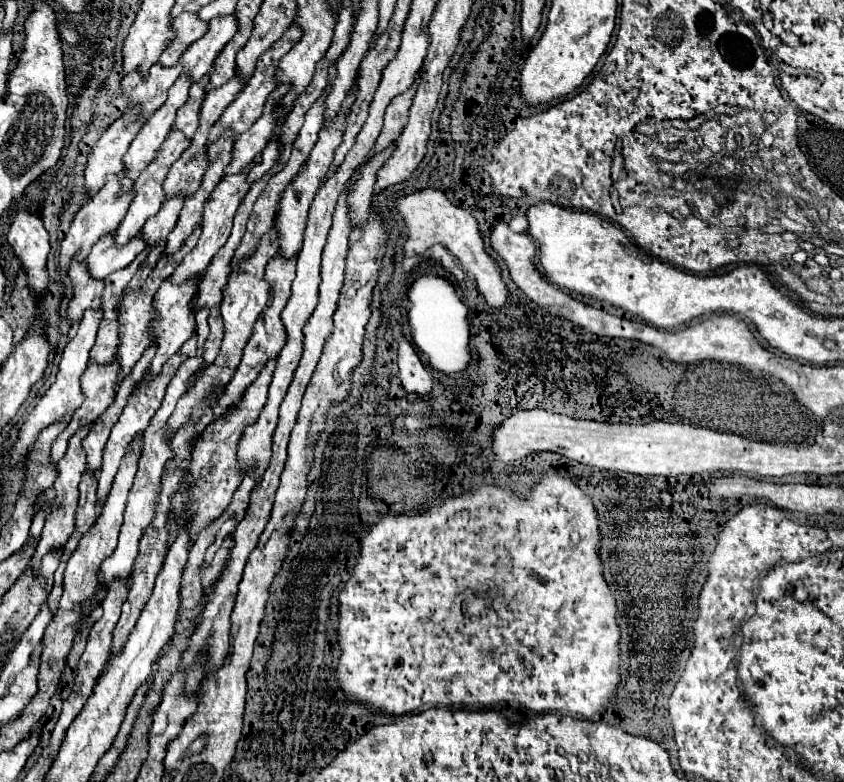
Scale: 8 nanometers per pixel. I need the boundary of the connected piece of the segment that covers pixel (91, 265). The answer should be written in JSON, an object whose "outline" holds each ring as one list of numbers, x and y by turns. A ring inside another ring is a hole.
{"outline":[[105,235,99,243,91,247,89,257,85,259,87,271,95,279,103,279,113,271,125,269,145,249,145,243,139,237,131,239,125,247,115,247,111,239,113,235]]}

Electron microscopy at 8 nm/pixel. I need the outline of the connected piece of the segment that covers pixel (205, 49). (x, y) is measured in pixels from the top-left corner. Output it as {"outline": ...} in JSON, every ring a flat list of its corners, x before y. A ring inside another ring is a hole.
{"outline":[[233,15,215,17,209,21,207,33,191,43,187,51,179,57,179,65,183,67,183,73,189,75,191,81,199,81,203,75,209,73,213,59,223,49,223,45,235,35,237,21]]}

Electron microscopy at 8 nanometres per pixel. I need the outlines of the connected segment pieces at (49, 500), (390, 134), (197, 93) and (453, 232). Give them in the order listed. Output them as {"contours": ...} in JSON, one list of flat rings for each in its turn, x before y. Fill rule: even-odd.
{"contours":[[[87,427,77,431,77,435,73,435,69,439,69,449,65,453,65,457,57,463,57,479,55,483,51,485,51,491,47,491,47,495,43,495,43,499,39,499,39,507,35,507,35,513,43,511,43,507,51,507,51,513,47,515,45,519,45,527,43,527,43,533,39,537,39,543,37,543,37,549,29,561,29,569,33,571,33,575,37,575,39,571,39,563,43,559,43,555,47,553,55,553,63,547,63,543,67,543,71,531,73,531,73,525,75,525,75,509,77,509,77,497,79,497,79,491,77,491,77,485,79,485,79,479,85,471,85,451,81,447,81,439,87,435]],[[413,85,409,91,401,93,399,97,395,97,395,99,389,103,389,107,387,107,387,111,385,111,383,131,381,131,381,135,377,137,377,141,375,141,375,145,373,145,373,149,371,149,371,153,367,155,367,159,373,157,377,151,385,149,387,145,391,145,391,143,401,135,401,129,403,129,405,123,407,123,407,111,409,111,409,107,411,107,413,91,415,91,415,85]],[[209,75,203,77,199,83,191,85,189,91,189,99,187,103,179,109,179,115,175,119,175,127,171,127,171,131,183,131,183,135,187,135,187,139,193,137,197,123,199,123,199,105,203,101,203,87,209,81]],[[421,189,409,195,403,195,395,201,395,209,405,221,407,227,407,241,403,243,403,255,423,255,431,245,441,243,445,245,463,265,463,269,477,281,479,291,485,295,491,307,503,307,509,299,509,293,501,281,501,269,483,249,483,239,477,229,477,221,471,213,461,207,455,207,441,191,437,189]]]}

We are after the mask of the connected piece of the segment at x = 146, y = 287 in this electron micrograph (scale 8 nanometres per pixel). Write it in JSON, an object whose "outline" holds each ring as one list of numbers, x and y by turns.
{"outline":[[199,229,193,231,193,235,187,239,187,243,183,245,181,251,177,251,175,255,169,255,169,257,161,257,157,267,151,271,151,275,143,283,143,287,139,291,135,291,135,293,129,293,123,299,123,303,119,305,119,351,115,351,115,359,119,359,119,381,117,383,121,383,121,379,125,379,129,375,131,367,139,361,143,351,151,345,151,339,147,337,147,325,153,319,153,295,157,293,161,281,167,279,175,271,175,267,183,261,183,257,195,247,197,239,199,239]]}

